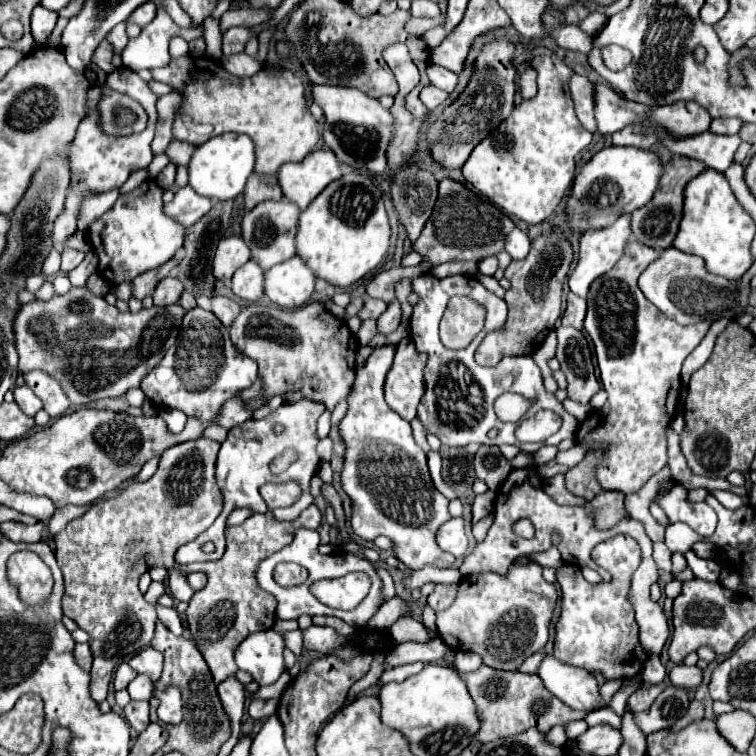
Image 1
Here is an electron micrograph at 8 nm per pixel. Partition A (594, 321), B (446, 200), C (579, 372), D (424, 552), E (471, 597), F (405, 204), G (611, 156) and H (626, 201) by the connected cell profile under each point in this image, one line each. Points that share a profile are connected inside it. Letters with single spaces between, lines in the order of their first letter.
A
B
C
D
E
F
G H

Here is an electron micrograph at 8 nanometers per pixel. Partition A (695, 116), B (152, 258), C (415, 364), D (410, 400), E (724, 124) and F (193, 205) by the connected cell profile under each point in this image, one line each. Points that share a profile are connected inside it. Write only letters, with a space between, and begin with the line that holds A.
A
B
C D
E
F

